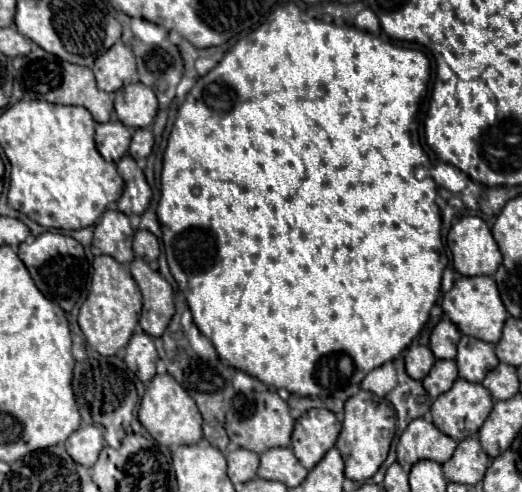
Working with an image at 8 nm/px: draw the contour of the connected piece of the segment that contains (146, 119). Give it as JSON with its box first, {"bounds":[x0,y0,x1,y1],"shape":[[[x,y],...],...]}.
{"bounds":[114,82,158,128],"shape":[[[132,82],[116,92],[114,110],[122,124],[130,128],[146,128],[154,122],[158,100],[152,88],[142,82]]]}

